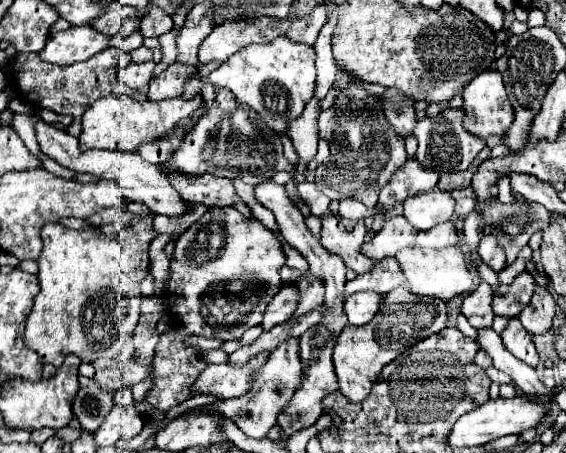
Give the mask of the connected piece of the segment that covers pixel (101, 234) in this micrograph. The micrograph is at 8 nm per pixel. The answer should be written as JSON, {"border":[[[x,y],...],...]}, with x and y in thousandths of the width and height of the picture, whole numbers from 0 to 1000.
{"border":[[[214,466],[207,488],[196,492],[196,497],[182,497],[182,501],[161,501],[161,506],[150,506],[150,510],[133,510],[133,506],[118,506],[104,492],[83,492],[72,510],[72,528],[76,528],[76,554],[72,554],[72,567],[69,567],[69,629],[72,629],[72,642],[69,651],[62,656],[62,673],[58,673],[58,687],[51,691],[48,700],[48,722],[44,722],[44,735],[41,735],[41,748],[44,748],[44,762],[58,775],[65,775],[65,784],[72,784],[72,801],[87,801],[87,806],[97,806],[97,810],[108,810],[115,784],[129,779],[136,784],[143,797],[150,801],[164,801],[171,792],[203,792],[210,784],[210,770],[214,762],[221,757],[221,748],[235,735],[242,709],[246,709],[246,669],[249,669],[249,620],[263,607],[263,536],[277,523],[277,510],[270,510],[270,479],[249,479],[249,475],[239,475],[239,470],[228,470],[228,466]]]}

